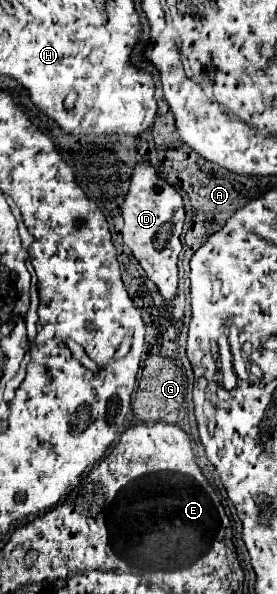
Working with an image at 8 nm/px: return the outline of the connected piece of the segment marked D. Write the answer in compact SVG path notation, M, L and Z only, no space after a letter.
M141 162L133 170L131 190L125 196L123 204L123 218L123 242L133 252L147 278L159 288L163 300L171 302L177 290L177 256L181 252L179 236L183 232L185 210L179 192L165 180L161 180L157 172L149 166L149 162Z

